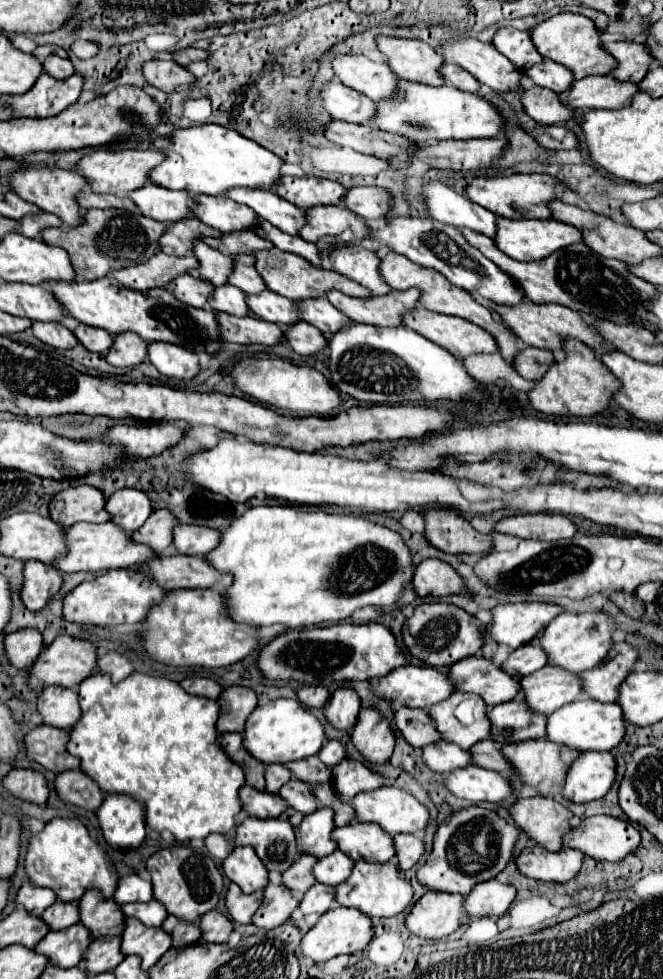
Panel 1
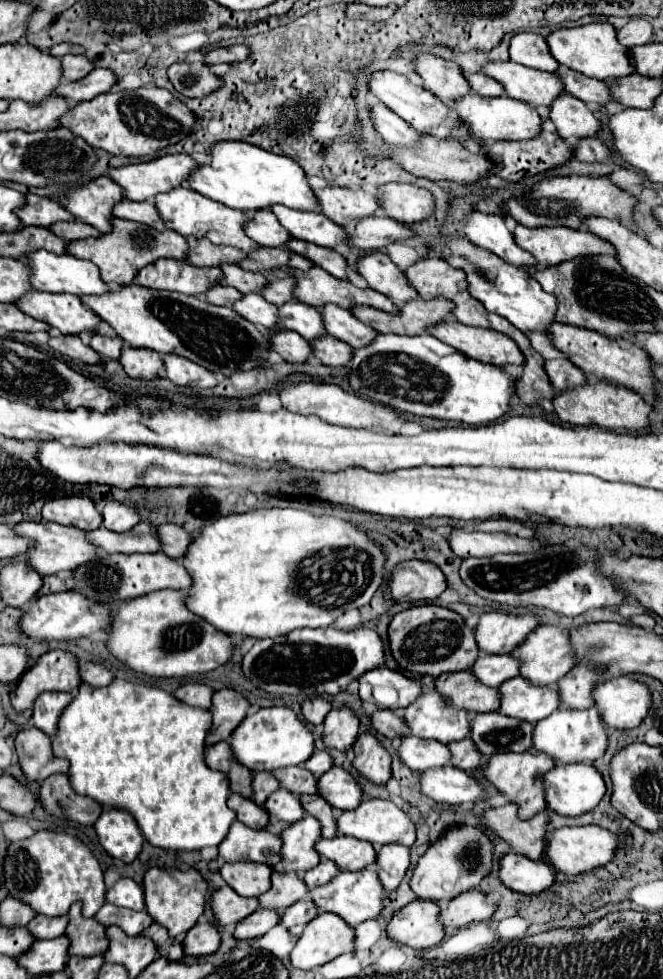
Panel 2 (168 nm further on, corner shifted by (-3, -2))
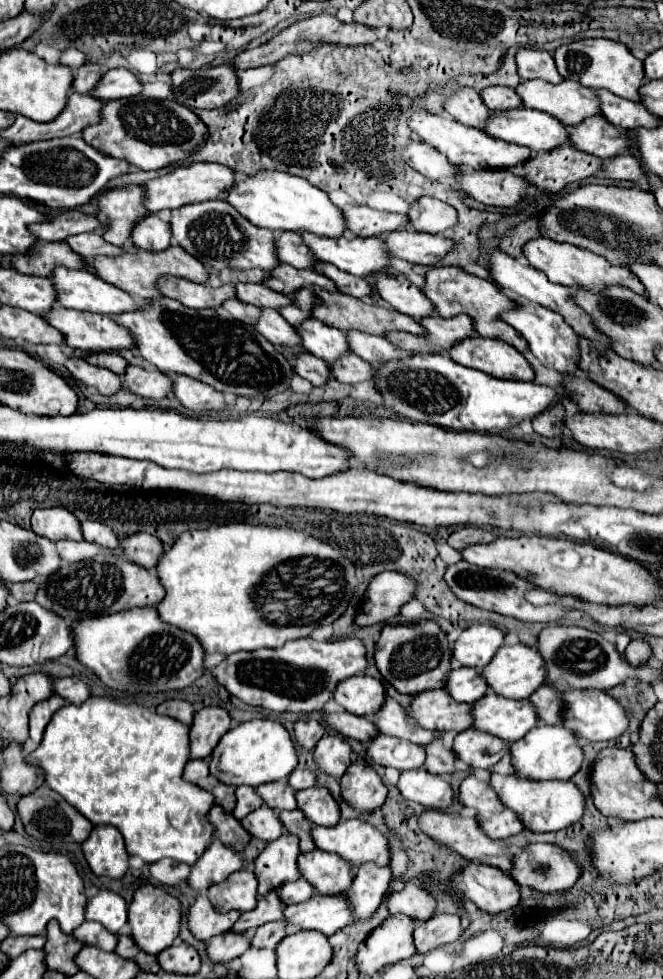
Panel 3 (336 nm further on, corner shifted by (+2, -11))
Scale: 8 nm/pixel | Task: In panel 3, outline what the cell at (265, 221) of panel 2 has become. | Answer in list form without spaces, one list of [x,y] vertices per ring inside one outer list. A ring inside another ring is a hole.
[[[283,231],[277,239],[277,255],[283,263],[289,263],[297,269],[315,269],[315,263],[319,263],[319,259],[313,255],[313,251],[303,243],[299,233],[291,233],[291,231]]]

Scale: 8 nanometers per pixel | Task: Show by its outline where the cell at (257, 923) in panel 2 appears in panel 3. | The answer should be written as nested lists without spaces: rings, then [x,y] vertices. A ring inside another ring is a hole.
[[[223,933],[213,937],[207,943],[207,957],[213,963],[227,963],[239,955],[243,955],[249,949],[249,939],[245,935],[235,935],[235,933]]]

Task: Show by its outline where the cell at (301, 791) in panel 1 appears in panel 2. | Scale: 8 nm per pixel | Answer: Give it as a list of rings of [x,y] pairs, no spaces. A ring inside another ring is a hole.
[[[278,788],[274,794],[270,794],[268,800],[264,802],[264,808],[272,816],[286,820],[290,824],[304,816],[304,808],[300,806],[300,796],[292,794],[290,790],[284,790],[284,788]]]

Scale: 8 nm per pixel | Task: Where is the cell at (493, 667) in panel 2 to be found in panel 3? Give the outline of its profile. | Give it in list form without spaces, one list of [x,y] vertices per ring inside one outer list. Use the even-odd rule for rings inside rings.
[[[455,667],[447,675],[445,689],[457,703],[475,703],[487,693],[489,685],[477,669],[473,669],[473,667]]]

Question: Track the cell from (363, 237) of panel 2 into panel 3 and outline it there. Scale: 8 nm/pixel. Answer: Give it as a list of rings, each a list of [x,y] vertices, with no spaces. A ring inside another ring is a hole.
[[[415,229],[405,231],[393,231],[381,237],[391,251],[393,257],[421,263],[421,265],[437,265],[447,253],[455,249],[453,239],[445,235],[429,235],[419,233]]]

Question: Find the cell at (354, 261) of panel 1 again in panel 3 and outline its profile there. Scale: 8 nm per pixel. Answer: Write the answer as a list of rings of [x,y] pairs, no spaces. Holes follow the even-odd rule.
[[[377,275],[377,293],[389,301],[397,311],[413,317],[415,321],[421,321],[435,313],[433,303],[425,297],[421,289],[417,289],[413,283],[409,283],[403,275]]]

